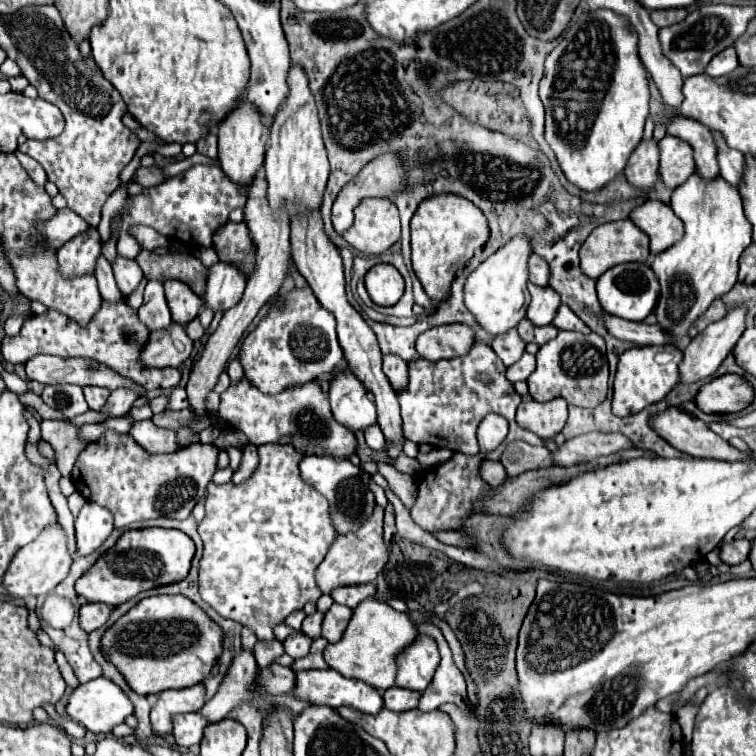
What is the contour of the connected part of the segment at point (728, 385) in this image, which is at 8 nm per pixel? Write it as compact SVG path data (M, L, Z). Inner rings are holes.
M724 374L704 384L696 396L696 406L710 414L732 414L748 408L754 400L754 388L740 374Z

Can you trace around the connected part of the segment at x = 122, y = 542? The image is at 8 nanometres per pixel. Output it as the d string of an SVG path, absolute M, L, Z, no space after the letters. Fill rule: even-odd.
M166 528L128 530L122 534L116 546L110 548L98 560L98 564L92 566L84 578L80 578L80 582L76 582L76 592L88 602L120 606L144 590L184 580L190 572L194 552L196 546L184 532Z

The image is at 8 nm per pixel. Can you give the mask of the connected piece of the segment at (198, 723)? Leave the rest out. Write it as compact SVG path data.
M198 712L192 714L176 714L174 716L174 728L172 736L178 746L196 746L202 740L202 730L206 728L204 718L200 718Z

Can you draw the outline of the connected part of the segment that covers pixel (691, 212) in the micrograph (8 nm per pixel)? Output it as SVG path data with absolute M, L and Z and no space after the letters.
M694 174L692 178L688 178L688 182L684 182L672 192L670 206L674 214L684 222L684 238L676 246L668 248L664 254L654 256L652 260L652 268L662 286L654 314L658 318L660 328L674 340L674 344L680 344L688 336L690 326L708 310L708 306L716 298L730 292L736 284L738 258L744 248L752 244L752 226L748 226L748 220L744 216L740 194L736 194L736 190L732 190L732 186L728 186L728 182L724 182L722 178L716 178L716 182L700 182L700 178L696 178Z

